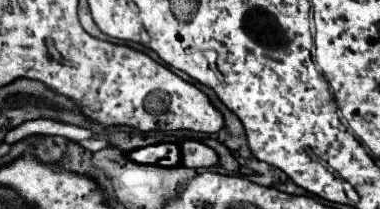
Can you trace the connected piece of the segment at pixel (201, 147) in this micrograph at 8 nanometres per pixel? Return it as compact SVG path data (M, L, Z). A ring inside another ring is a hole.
M185 140L181 144L181 150L183 150L183 166L187 168L209 168L219 164L217 152L199 140Z

